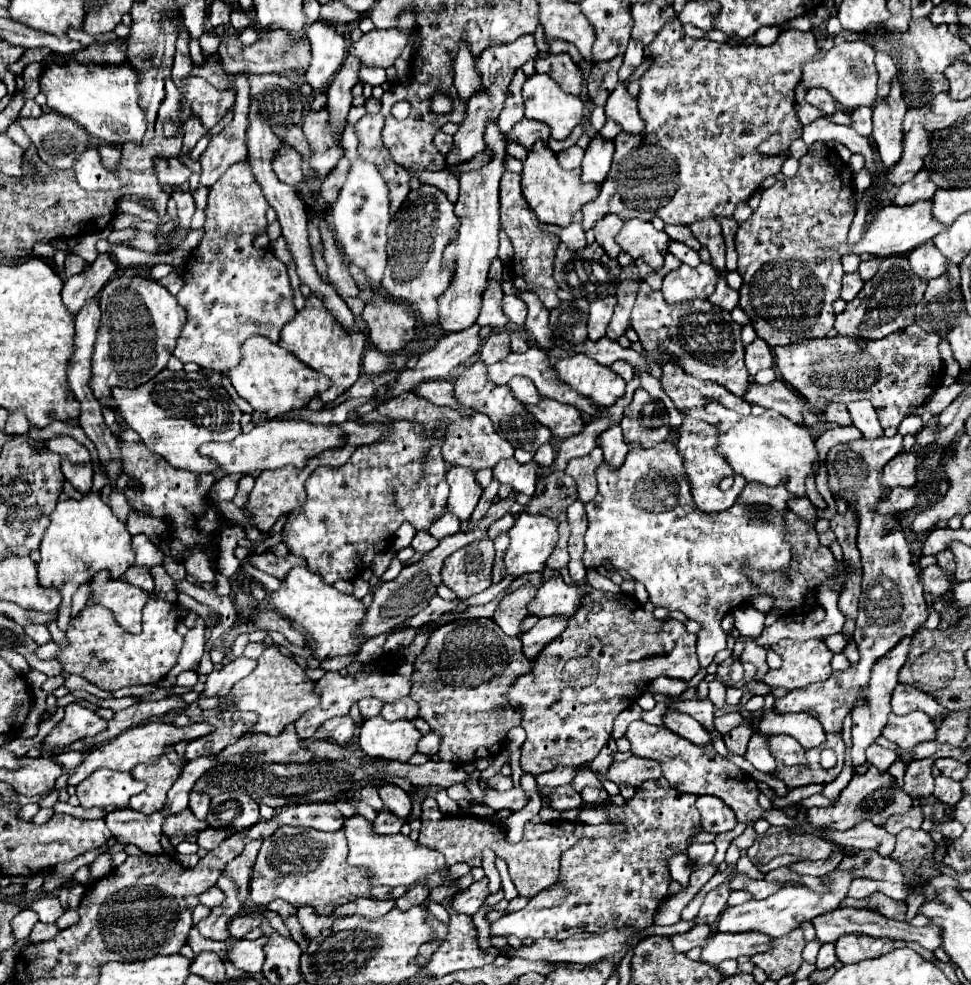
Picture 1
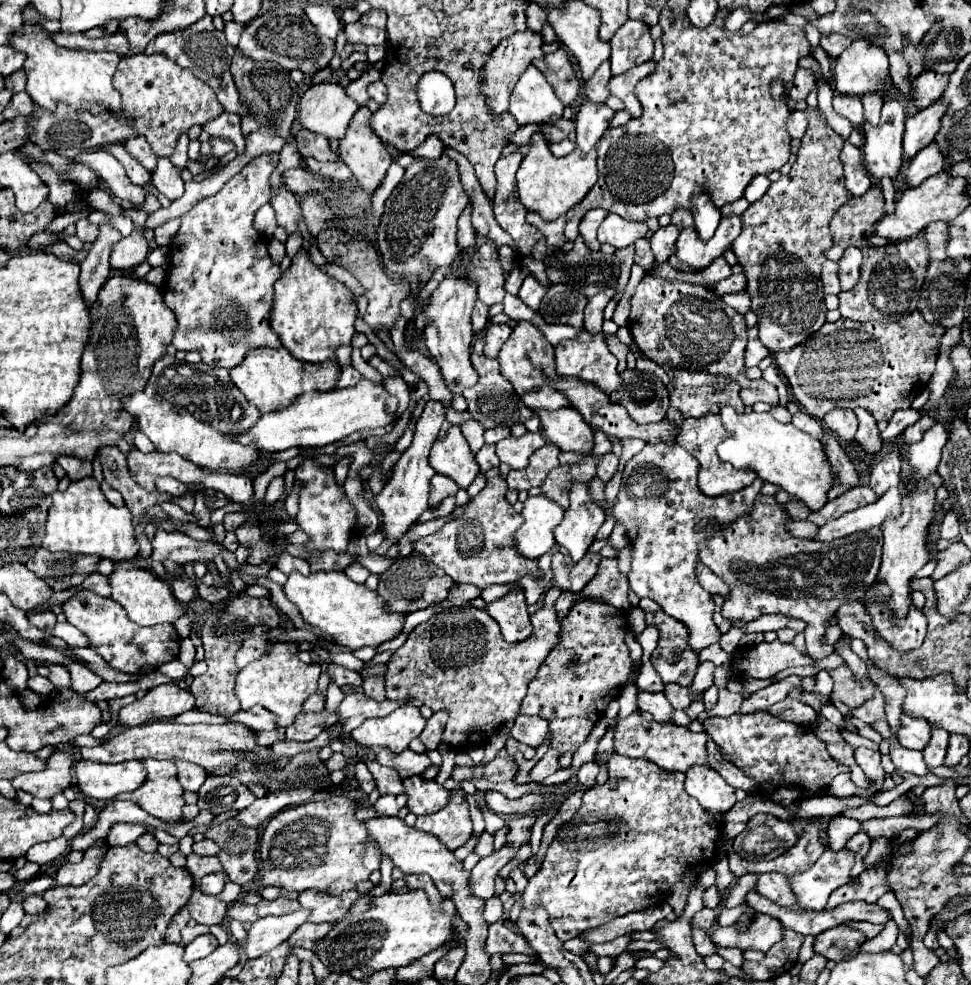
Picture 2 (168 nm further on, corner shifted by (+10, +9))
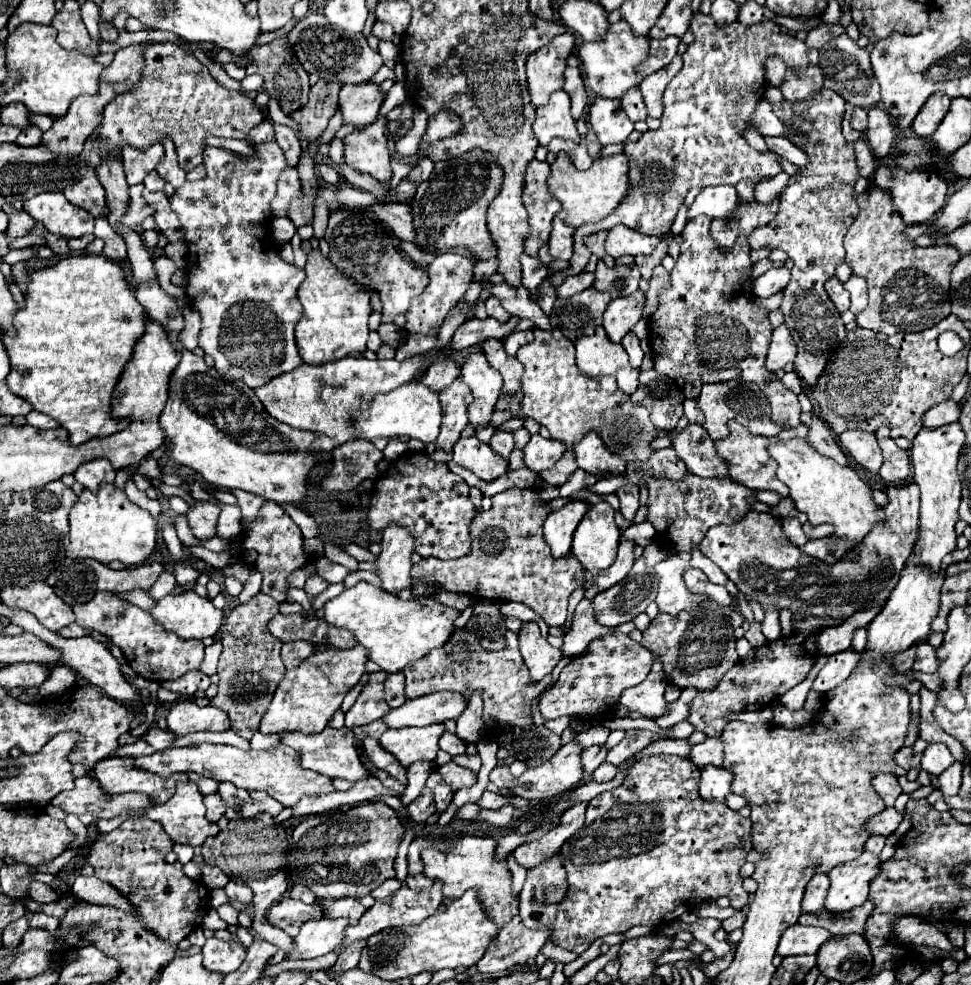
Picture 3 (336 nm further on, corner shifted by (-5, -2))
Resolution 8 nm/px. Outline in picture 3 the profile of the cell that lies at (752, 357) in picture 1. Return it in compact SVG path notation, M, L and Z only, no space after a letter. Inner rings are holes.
M781 324L779 328L773 330L773 338L771 338L769 354L767 354L767 368L771 372L777 372L785 368L787 362L795 360L795 356L797 356L797 348L791 336L791 330L785 324Z

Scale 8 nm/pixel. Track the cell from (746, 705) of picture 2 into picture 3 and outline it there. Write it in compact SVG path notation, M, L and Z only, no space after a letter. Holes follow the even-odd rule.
M847 648L845 652L839 652L837 658L829 658L827 664L817 674L817 678L813 682L813 688L819 690L821 694L827 694L831 688L841 684L853 672L853 668L857 666L859 660L861 660L861 656L853 648Z

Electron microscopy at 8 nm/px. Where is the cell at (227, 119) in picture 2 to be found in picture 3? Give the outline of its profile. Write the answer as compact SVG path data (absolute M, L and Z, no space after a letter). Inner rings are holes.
M263 120L263 124L255 126L255 128L251 130L251 136L249 136L249 138L253 140L253 144L261 144L261 142L273 142L273 140L275 140L275 130L273 130L271 120Z

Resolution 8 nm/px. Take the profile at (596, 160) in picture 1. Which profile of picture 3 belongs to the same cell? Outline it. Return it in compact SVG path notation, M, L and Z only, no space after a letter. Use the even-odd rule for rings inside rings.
M595 96L589 108L589 122L603 146L625 142L633 132L633 122L627 118L619 100Z

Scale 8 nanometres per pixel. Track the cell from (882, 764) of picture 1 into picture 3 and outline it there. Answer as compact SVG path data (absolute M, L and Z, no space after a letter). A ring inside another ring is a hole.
M887 774L875 776L873 788L875 788L875 792L883 798L885 806L893 806L895 800L897 800L897 796L901 794L901 786L899 786L897 778L895 778L895 776L887 776Z

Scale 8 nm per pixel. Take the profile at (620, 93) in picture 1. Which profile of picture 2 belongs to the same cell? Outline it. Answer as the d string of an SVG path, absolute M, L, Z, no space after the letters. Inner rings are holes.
M644 63L644 65L636 65L636 67L632 67L628 73L622 73L622 75L616 75L616 77L612 77L610 79L610 83L608 83L608 91L610 91L610 95L614 95L614 97L618 97L622 103L624 103L624 109L632 115L632 117L640 117L640 113L642 113L642 107L640 107L640 103L638 103L638 99L636 99L636 95L634 95L634 85L642 79L642 77L646 77L648 73L652 73L654 71L654 67L656 67L656 63Z

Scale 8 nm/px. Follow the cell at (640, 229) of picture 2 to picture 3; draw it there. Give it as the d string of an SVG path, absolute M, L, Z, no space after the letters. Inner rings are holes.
M615 226L609 230L609 236L605 240L605 252L613 258L649 254L659 244L659 240L659 236L647 236L627 226Z

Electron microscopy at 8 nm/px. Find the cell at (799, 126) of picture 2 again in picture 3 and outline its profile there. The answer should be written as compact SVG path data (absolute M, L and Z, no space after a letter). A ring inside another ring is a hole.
M761 98L753 110L753 118L751 124L757 128L759 134L763 136L783 136L783 124L779 122L779 118L773 114L771 104Z

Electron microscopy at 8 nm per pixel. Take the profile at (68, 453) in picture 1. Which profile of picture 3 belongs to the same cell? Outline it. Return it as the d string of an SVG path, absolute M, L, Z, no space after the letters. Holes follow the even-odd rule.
M91 460L83 464L83 468L79 468L73 476L91 492L97 492L101 482L115 482L115 470L109 460Z

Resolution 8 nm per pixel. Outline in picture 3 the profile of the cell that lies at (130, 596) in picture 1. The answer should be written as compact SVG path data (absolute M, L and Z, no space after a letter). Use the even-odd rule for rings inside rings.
M183 592L179 596L167 594L157 600L151 614L167 630L177 632L183 638L207 638L215 636L223 624L225 612L215 608L211 600L197 596L195 592Z

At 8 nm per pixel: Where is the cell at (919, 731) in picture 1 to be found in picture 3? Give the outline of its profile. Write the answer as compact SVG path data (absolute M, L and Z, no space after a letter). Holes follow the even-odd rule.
M929 744L923 752L923 760L921 766L923 770L927 770L931 776L939 776L943 770L947 770L951 764L955 762L955 758L951 756L949 748L945 744Z

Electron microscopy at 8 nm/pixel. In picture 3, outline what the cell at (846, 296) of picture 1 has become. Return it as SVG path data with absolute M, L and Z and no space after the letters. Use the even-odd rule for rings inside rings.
M837 278L827 280L825 290L827 290L827 294L829 294L831 302L835 304L837 312L845 312L845 310L849 308L849 296L847 296L847 290L843 288L843 284L841 284Z

